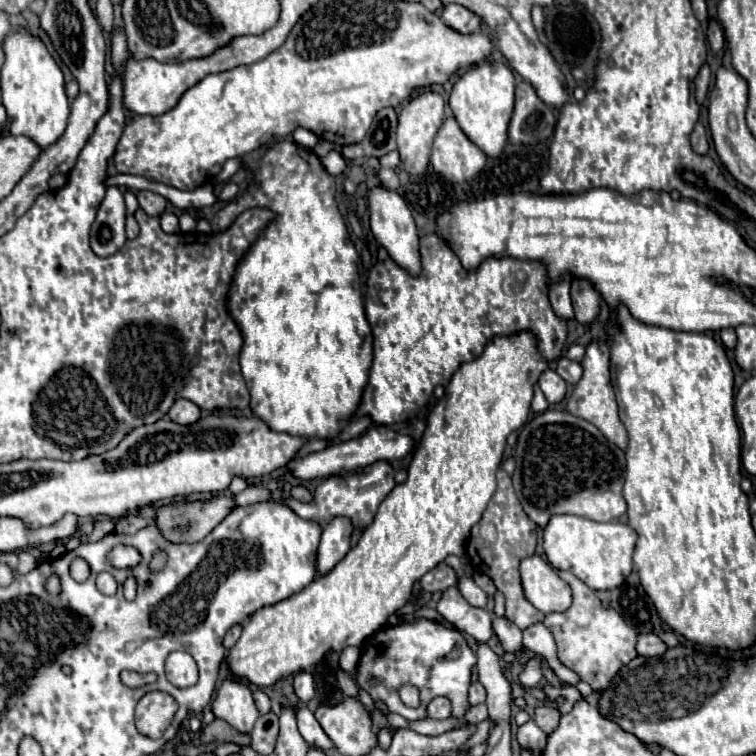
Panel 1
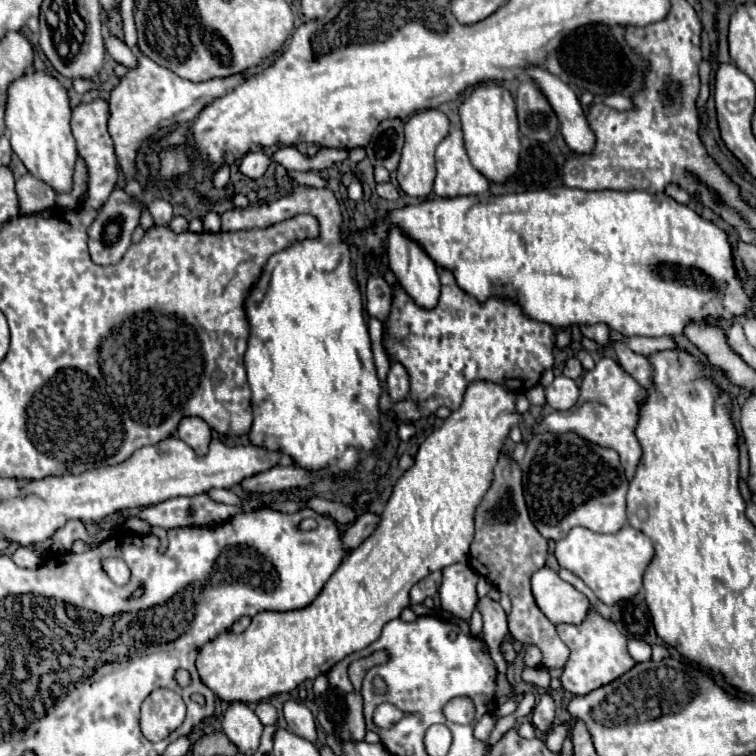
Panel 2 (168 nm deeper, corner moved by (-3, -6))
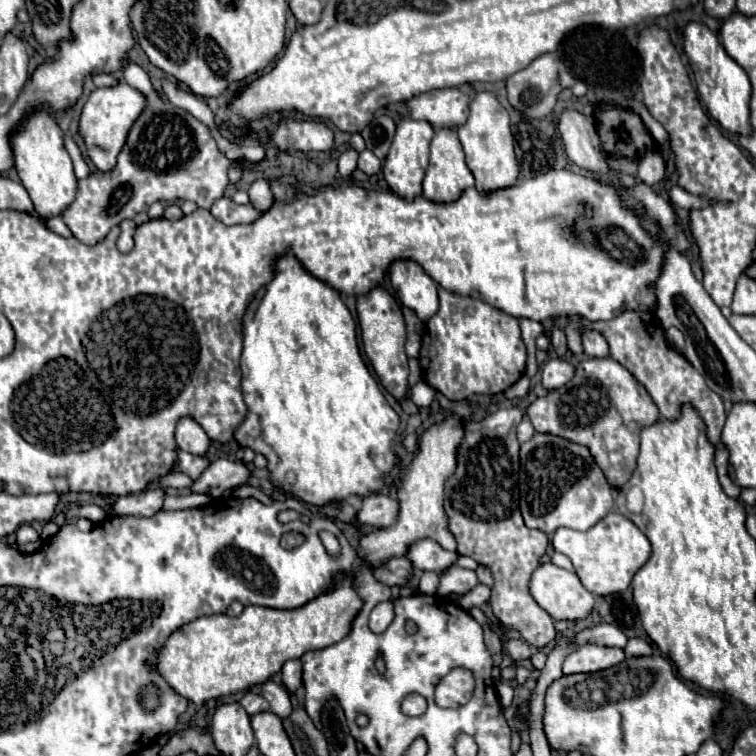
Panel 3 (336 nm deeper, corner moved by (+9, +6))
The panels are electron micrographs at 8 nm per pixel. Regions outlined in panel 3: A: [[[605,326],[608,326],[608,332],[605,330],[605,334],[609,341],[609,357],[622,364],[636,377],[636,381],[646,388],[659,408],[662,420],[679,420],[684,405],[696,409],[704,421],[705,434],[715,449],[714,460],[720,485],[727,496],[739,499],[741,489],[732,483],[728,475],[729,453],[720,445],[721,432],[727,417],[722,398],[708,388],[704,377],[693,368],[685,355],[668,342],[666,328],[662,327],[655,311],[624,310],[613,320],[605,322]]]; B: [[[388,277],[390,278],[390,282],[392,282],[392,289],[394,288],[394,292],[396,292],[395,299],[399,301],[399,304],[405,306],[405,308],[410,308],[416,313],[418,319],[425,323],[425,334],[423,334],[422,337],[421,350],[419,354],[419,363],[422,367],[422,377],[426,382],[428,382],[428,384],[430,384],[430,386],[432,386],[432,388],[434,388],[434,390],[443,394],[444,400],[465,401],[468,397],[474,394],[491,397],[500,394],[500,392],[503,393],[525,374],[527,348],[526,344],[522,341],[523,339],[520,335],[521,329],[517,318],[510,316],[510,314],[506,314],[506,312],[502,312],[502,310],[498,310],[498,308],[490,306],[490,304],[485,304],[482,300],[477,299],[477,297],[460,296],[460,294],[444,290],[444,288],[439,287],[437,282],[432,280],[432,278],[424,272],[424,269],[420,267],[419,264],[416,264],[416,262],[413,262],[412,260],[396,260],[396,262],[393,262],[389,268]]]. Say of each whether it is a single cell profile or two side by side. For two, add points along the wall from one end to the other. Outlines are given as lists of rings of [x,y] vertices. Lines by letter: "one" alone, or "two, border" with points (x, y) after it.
A: one
B: two, border (439, 287), (437, 290), (438, 308), (435, 314), (424, 322)

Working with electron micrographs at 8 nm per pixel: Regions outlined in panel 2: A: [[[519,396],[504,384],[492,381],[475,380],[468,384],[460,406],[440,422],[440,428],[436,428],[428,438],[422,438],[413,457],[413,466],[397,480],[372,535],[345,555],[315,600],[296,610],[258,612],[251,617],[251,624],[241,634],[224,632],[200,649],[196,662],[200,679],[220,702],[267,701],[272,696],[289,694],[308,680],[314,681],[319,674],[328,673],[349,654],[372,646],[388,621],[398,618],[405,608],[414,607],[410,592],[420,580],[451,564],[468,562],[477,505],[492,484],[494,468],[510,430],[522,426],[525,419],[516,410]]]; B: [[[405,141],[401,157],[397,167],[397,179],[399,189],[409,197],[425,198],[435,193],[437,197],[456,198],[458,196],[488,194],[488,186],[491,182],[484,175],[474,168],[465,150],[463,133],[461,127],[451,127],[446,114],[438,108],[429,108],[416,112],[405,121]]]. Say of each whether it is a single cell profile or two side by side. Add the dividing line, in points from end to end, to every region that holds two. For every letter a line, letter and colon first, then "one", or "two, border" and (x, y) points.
A: one
B: two, border (451, 127), (437, 144), (434, 151), (436, 173), (432, 187), (433, 192)

